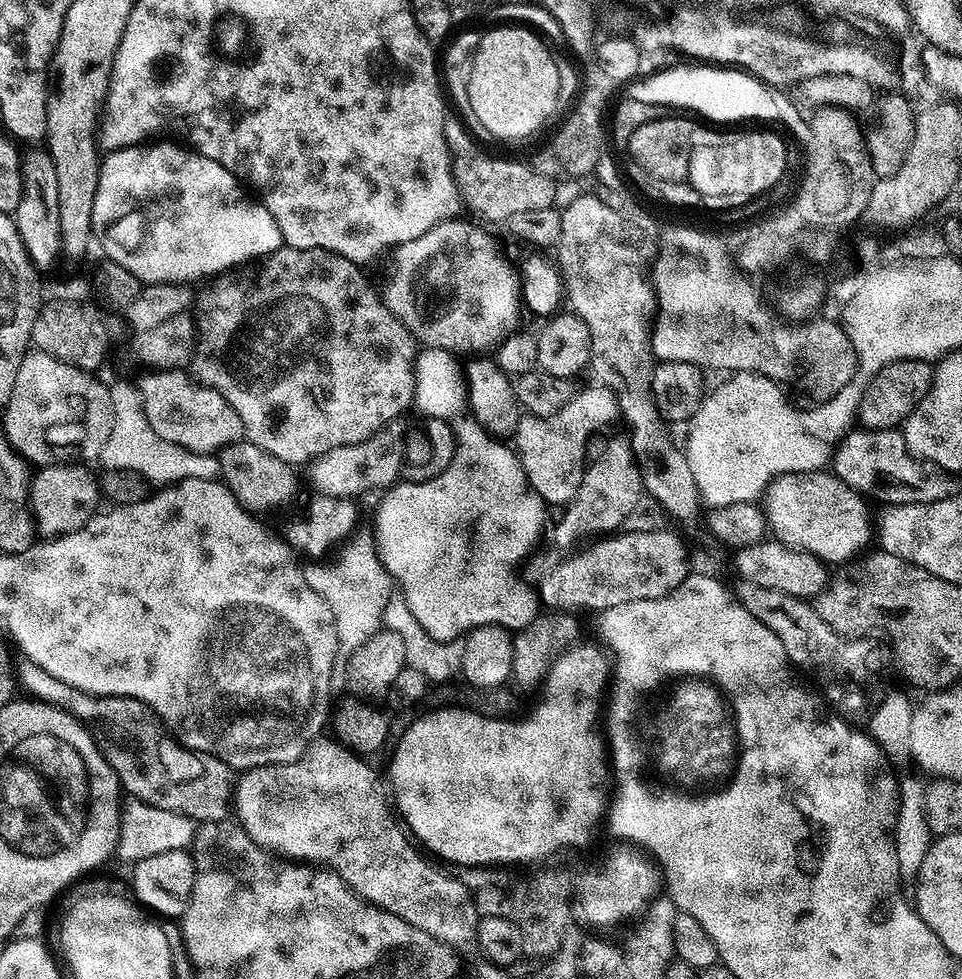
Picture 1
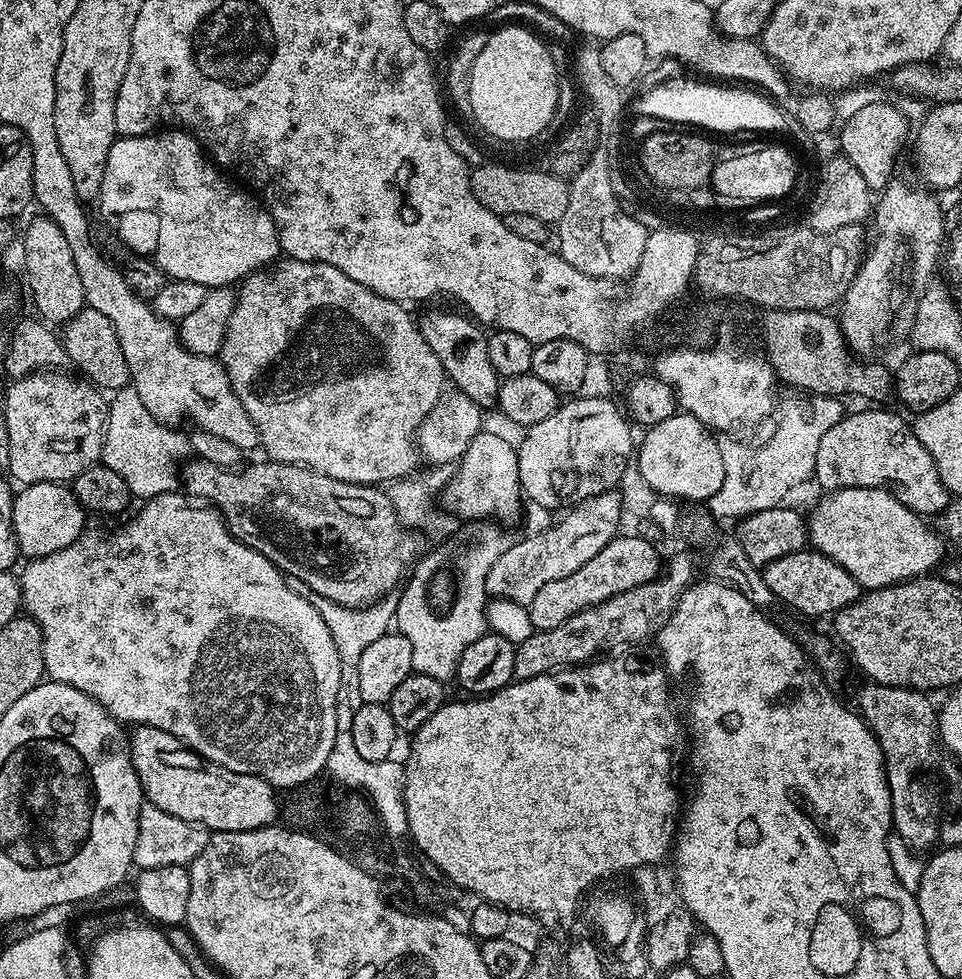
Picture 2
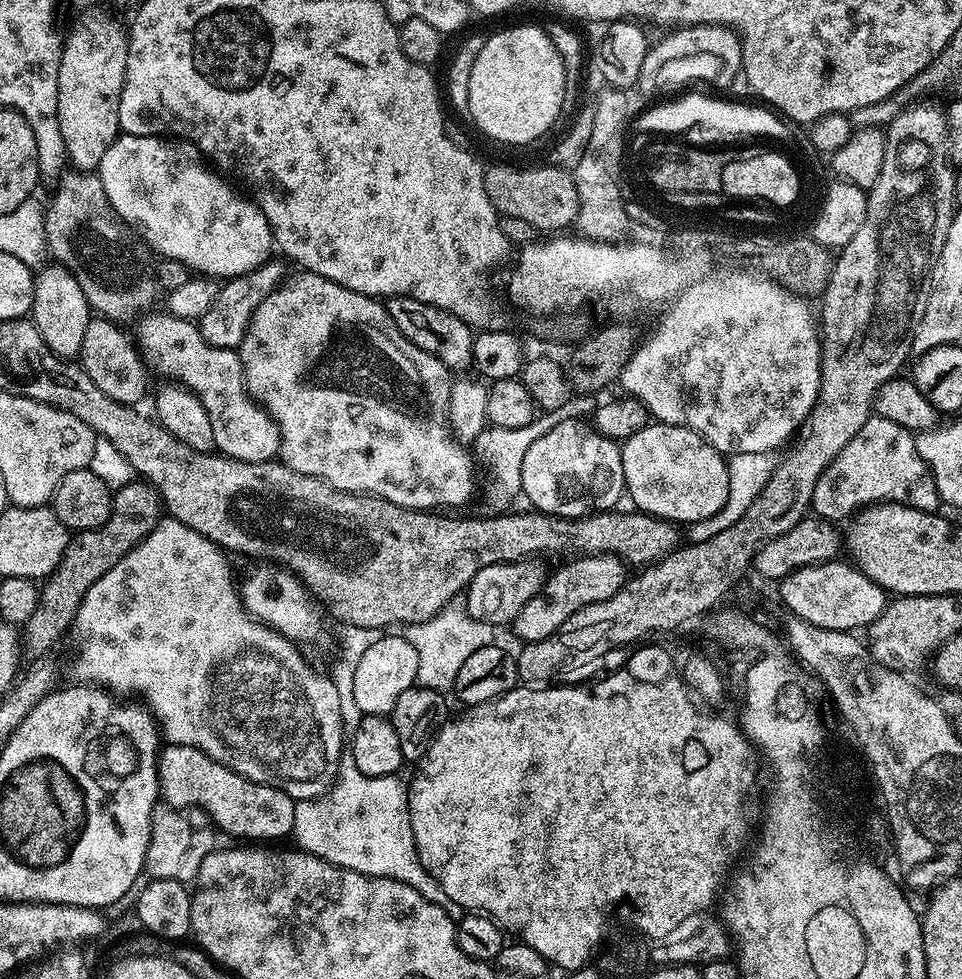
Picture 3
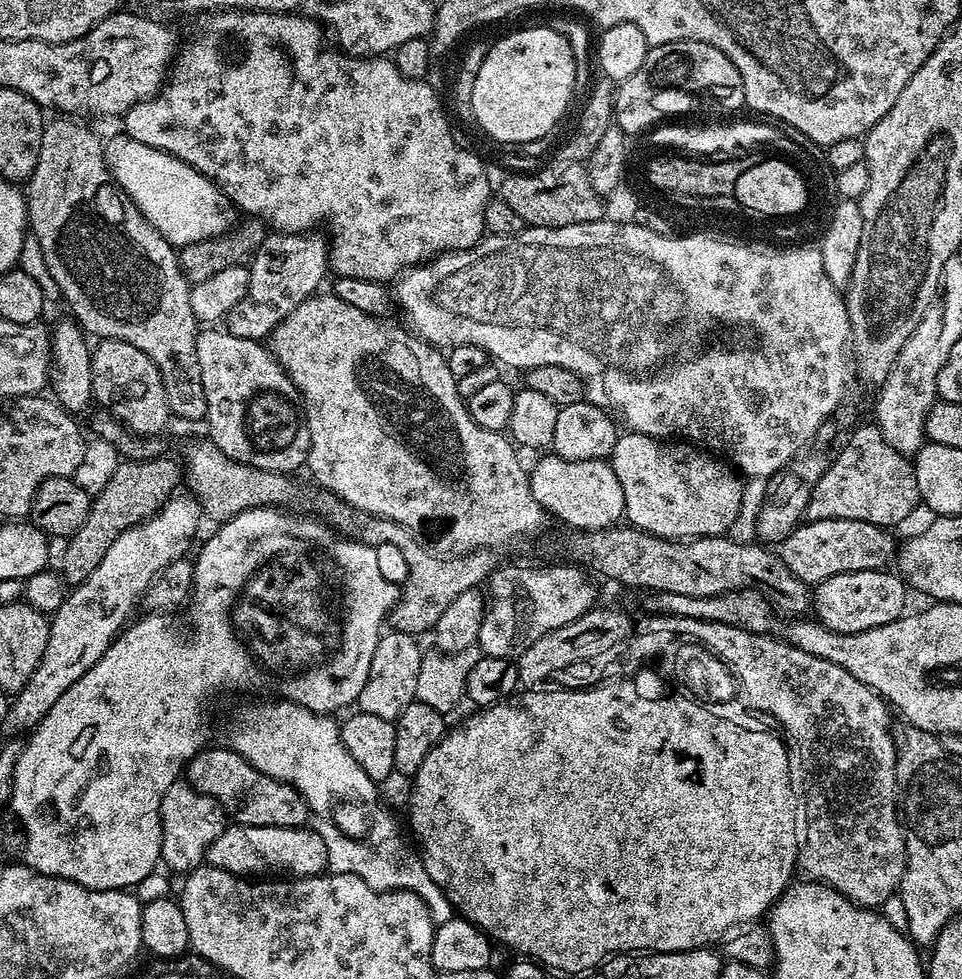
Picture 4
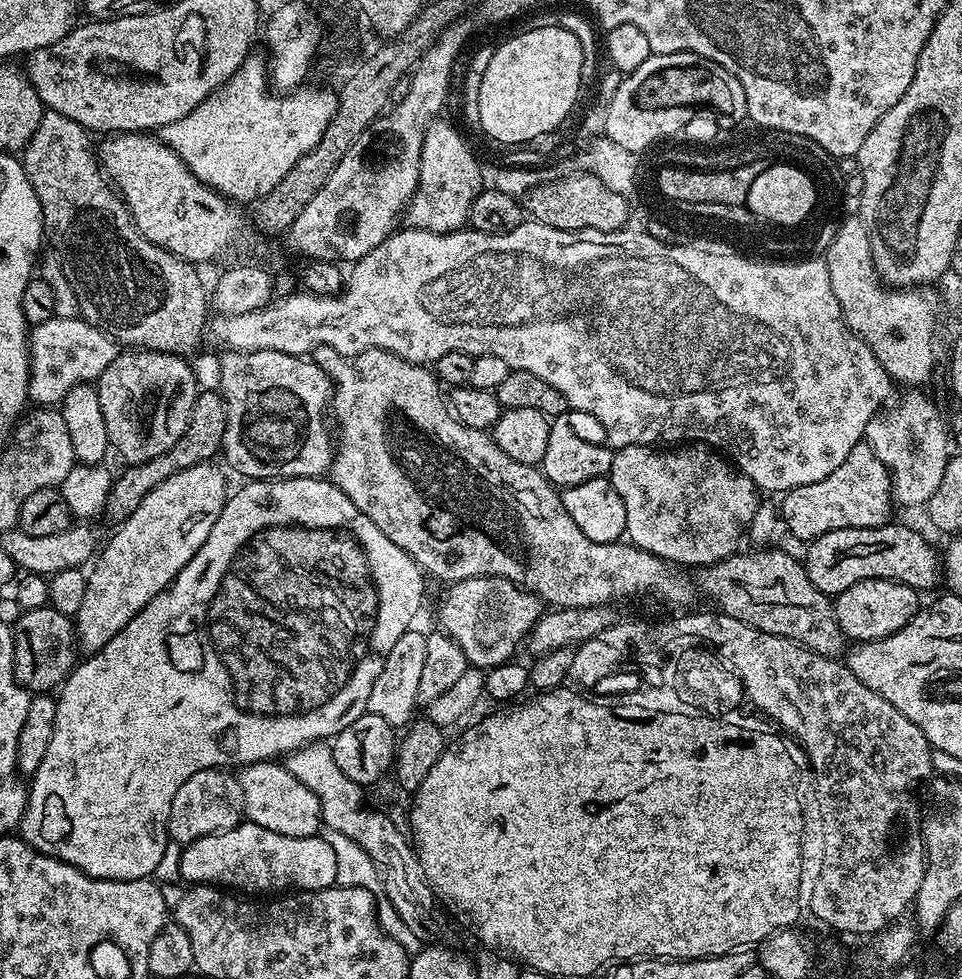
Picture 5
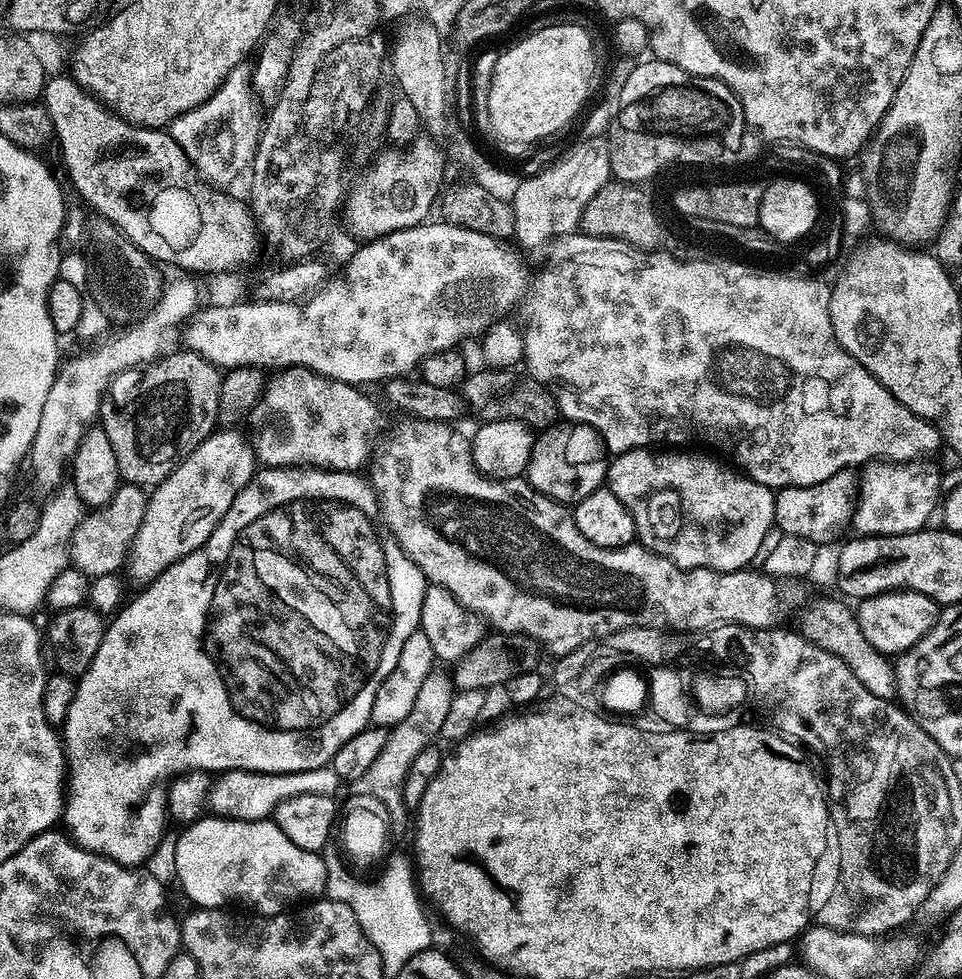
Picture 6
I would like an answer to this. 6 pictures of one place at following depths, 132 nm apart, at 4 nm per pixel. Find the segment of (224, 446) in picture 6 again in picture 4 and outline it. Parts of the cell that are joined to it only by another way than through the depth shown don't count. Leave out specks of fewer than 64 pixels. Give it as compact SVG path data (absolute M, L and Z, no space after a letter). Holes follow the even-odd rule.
M173 495L150 519L122 533L114 546L106 550L102 562L98 562L92 573L65 595L62 606L51 613L46 654L42 654L38 670L30 674L30 682L15 693L2 721L2 728L10 732L8 734L24 734L35 729L50 706L54 706L94 662L103 658L112 641L129 623L128 615L135 610L136 603L146 596L164 569L185 555L184 551L196 536L202 513L200 503L191 495L180 495Z

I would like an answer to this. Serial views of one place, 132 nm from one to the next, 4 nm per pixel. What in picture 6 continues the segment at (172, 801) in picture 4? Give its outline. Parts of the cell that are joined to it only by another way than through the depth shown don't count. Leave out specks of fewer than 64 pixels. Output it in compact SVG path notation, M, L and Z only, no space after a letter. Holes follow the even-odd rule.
M330 766L305 772L244 772L235 768L233 772L220 772L217 777L217 780L215 777L211 781L206 804L215 815L222 816L225 820L266 820L286 798L307 792L332 796L335 788L342 784L340 777Z

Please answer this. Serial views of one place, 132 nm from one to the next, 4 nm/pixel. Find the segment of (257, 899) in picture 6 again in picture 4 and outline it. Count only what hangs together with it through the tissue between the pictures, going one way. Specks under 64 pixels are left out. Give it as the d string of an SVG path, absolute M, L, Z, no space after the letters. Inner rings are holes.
M229 823L224 832L208 847L207 863L213 868L221 868L235 876L264 878L269 874L279 874L284 878L318 876L328 868L326 842L318 838L315 827L301 826L250 826Z

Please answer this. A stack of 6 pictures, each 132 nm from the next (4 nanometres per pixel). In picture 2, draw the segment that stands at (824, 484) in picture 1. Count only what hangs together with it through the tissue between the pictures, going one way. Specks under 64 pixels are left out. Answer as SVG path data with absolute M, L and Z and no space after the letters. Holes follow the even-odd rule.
M843 488L837 492L821 495L821 497L820 505L812 513L807 513L806 516L811 547L815 551L821 552L822 555L830 557L834 562L838 562L838 566L845 568L860 583L861 589L871 590L874 588L885 588L891 584L903 584L905 580L914 580L917 576L926 576L937 571L936 567L939 566L940 559L944 556L944 548L946 549L941 533L937 529L936 533L934 529L928 528L929 521L925 517L918 515L914 510L910 510L902 502L898 502L898 498L894 498L894 494L890 494L884 488Z

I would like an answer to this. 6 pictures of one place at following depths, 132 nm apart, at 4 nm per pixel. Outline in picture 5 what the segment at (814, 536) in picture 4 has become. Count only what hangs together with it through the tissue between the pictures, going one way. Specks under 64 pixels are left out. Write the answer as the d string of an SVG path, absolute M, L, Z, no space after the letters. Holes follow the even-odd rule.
M889 522L877 528L843 528L830 530L811 541L802 555L802 563L810 582L822 594L834 598L842 590L850 590L854 582L892 580L917 590L932 588L942 580L942 556L928 545L920 532L904 524Z

